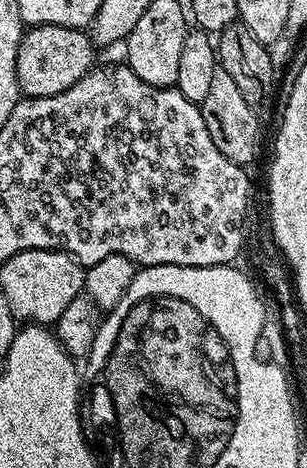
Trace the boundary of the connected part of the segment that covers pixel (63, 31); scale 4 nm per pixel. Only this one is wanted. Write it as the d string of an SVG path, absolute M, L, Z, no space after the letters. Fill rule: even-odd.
M36 25L28 28L17 51L20 94L28 97L61 95L61 91L73 87L73 83L77 83L91 72L96 64L95 52L95 42L82 29L70 29L60 25Z

